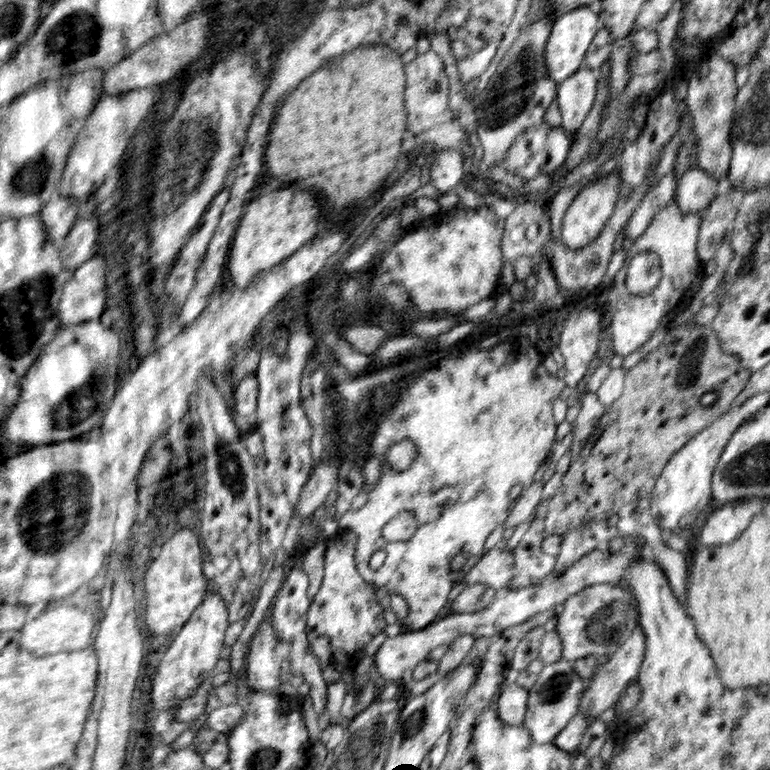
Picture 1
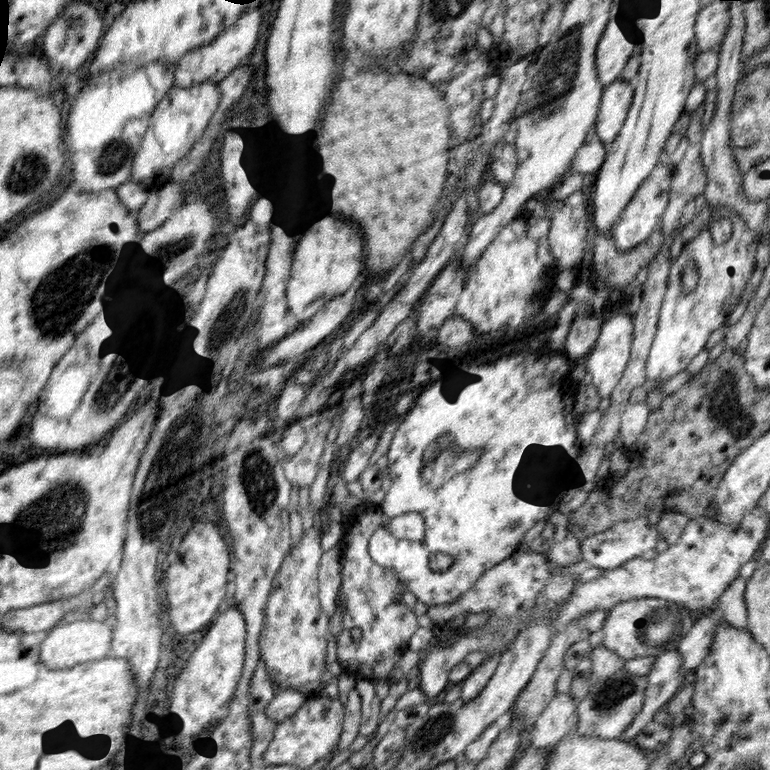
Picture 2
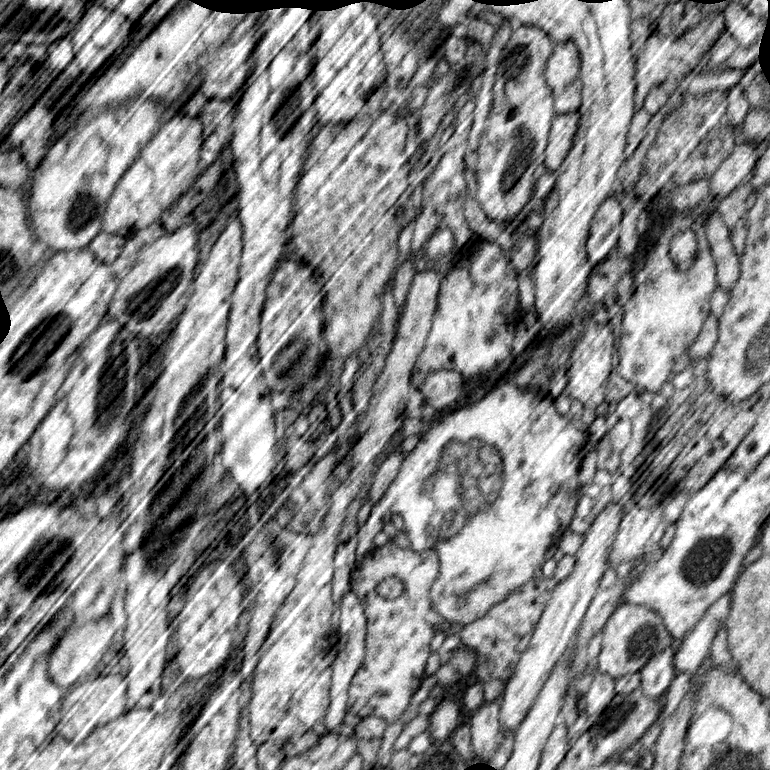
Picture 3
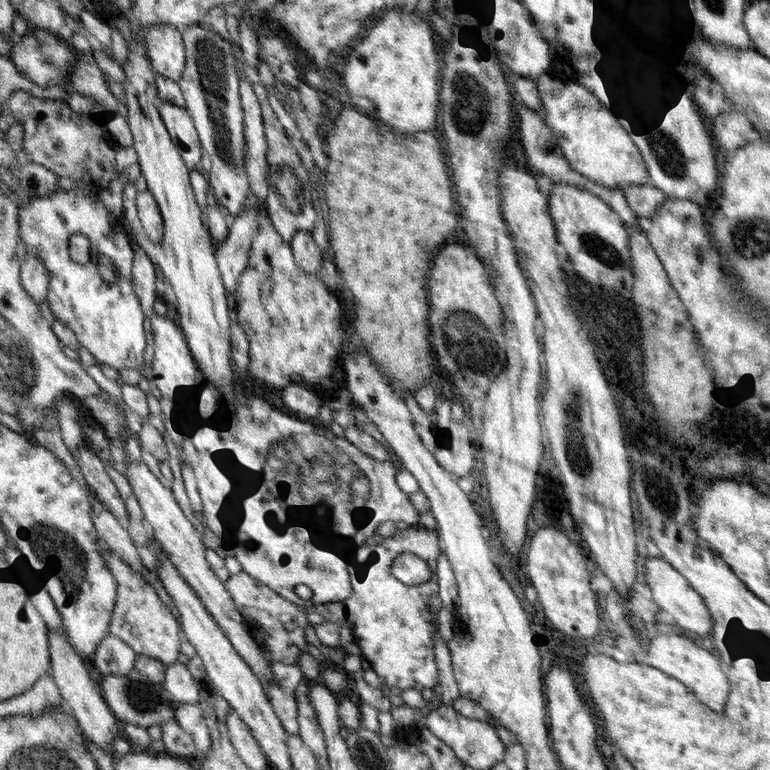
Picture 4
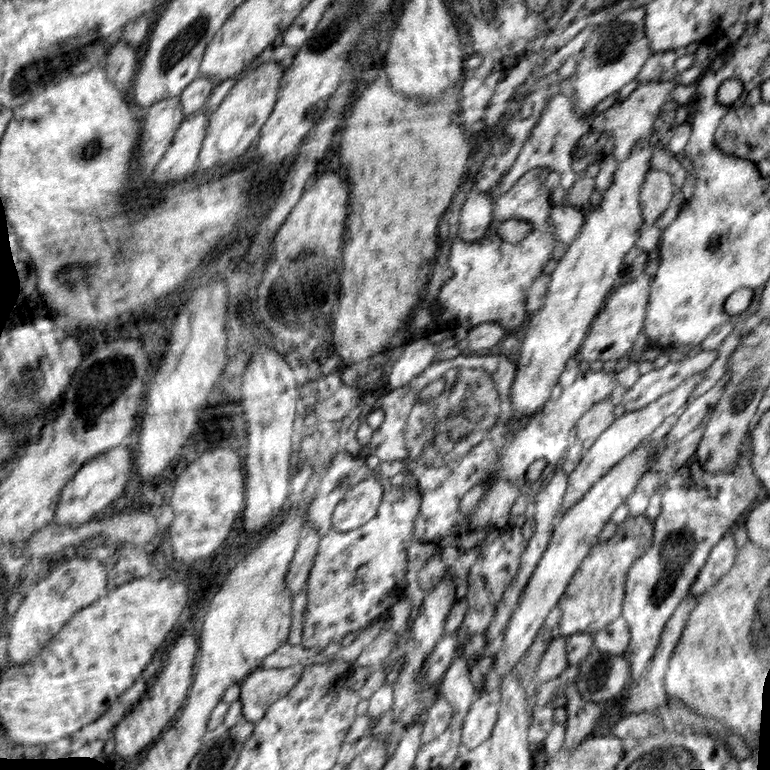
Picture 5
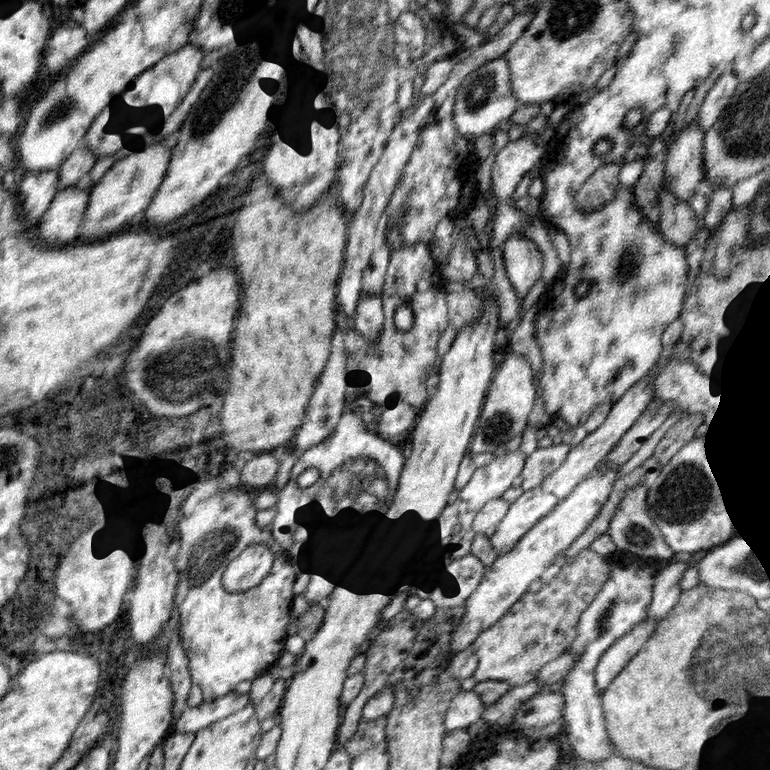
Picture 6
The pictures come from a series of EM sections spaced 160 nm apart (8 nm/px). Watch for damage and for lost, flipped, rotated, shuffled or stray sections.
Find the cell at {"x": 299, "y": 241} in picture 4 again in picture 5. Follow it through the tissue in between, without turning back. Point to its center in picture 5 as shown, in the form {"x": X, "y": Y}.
{"x": 476, "y": 213}

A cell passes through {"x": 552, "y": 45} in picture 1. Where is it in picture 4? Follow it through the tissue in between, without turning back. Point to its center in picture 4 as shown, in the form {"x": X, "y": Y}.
{"x": 164, "y": 46}

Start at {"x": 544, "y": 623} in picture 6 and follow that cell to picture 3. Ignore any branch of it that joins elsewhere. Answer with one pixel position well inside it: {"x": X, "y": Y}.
{"x": 614, "y": 660}

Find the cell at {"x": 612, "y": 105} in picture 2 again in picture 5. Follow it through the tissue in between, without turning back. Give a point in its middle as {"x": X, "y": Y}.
{"x": 631, "y": 121}

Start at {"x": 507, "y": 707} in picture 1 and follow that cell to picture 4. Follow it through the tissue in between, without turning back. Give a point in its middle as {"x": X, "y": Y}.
{"x": 241, "y": 738}

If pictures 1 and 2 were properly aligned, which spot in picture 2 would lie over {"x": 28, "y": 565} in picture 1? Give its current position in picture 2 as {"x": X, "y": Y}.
{"x": 31, "y": 580}

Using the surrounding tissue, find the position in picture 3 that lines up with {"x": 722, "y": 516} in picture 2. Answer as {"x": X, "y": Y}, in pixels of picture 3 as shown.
{"x": 715, "y": 506}

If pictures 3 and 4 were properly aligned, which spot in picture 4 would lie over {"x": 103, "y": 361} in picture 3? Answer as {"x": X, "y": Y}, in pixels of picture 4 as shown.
{"x": 663, "y": 327}

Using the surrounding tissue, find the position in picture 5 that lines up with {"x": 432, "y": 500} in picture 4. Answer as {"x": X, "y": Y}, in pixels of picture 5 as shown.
{"x": 345, "y": 435}

